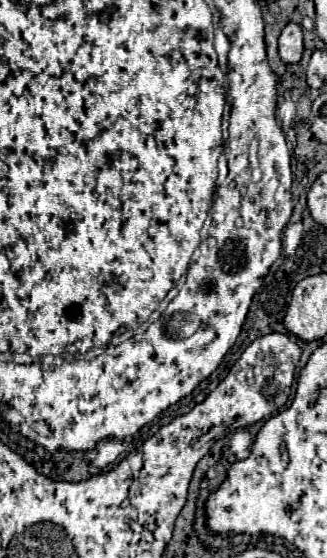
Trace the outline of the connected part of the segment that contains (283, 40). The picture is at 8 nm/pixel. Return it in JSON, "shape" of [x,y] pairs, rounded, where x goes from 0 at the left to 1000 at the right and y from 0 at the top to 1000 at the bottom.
{"shape":[[[881,41],[850,70],[850,91],[856,106],[869,113],[911,113],[930,95],[930,66],[924,48],[911,41]]]}

